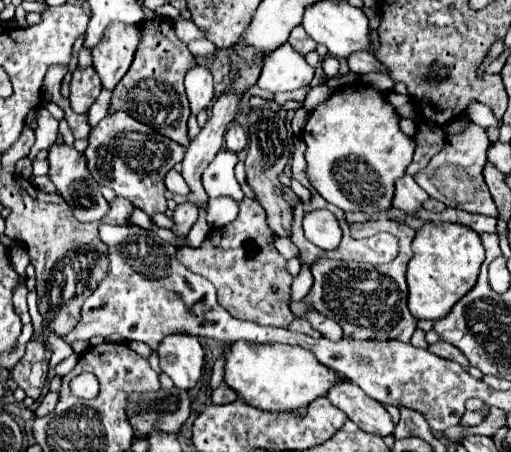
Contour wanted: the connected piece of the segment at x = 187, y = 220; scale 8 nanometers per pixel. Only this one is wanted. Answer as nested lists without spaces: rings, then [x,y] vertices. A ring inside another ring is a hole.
[[[190,203],[176,205],[176,211],[172,215],[172,219],[174,219],[174,231],[178,235],[182,235],[182,237],[188,235],[188,231],[194,225],[196,217],[198,217],[198,209],[194,209],[194,205],[190,205]]]

